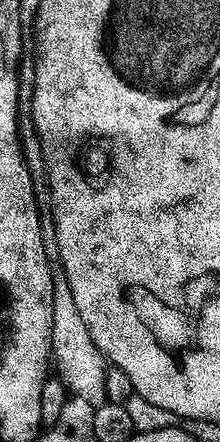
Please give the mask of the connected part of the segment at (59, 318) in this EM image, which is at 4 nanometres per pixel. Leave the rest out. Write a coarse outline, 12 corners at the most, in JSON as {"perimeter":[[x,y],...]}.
{"perimeter":[[42,225],[53,263],[52,361],[70,395],[106,401],[105,357],[91,340]]}

